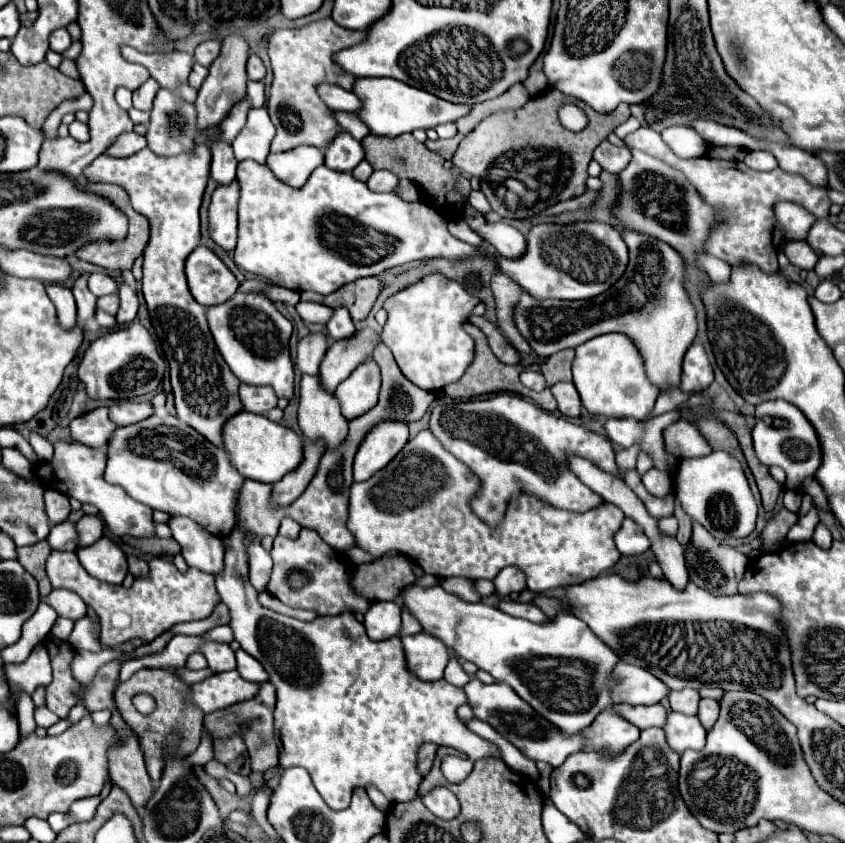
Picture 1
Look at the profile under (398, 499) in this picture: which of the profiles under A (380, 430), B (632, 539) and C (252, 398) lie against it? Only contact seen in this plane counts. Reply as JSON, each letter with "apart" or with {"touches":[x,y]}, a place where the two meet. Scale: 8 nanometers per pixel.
{"A":{"touches":[385,465]},"B":{"touches":[614,536]},"C":"apart"}

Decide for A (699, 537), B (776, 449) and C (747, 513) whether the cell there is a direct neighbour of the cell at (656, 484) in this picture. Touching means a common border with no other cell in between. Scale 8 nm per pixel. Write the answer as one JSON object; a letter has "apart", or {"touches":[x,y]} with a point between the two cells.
{"A":"apart","B":"apart","C":{"touches":[672,481]}}

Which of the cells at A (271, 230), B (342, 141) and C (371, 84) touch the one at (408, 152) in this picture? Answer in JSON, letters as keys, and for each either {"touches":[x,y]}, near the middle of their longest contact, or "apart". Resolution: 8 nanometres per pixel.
{"A":{"touches":[435,208]},"B":{"touches":[362,149]},"C":{"touches":[390,137]}}

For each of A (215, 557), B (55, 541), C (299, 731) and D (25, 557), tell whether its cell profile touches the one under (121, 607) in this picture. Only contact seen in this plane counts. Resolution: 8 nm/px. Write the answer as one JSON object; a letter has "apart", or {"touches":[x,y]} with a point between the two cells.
{"A":{"touches":[202,571]},"B":{"touches":[63,550]},"C":{"touches":[216,590]},"D":{"touches":[46,572]}}

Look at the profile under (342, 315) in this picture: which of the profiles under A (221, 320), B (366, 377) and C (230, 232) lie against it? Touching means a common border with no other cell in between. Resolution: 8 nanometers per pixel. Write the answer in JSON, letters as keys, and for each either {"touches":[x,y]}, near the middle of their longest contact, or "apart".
{"A":"apart","B":"apart","C":"apart"}

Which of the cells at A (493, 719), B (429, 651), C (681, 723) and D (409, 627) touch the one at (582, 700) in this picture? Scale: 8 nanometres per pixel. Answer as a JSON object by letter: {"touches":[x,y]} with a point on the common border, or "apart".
{"A":{"touches":[536,711]},"B":{"touches":[440,641]},"C":"apart","D":{"touches":[414,617]}}

